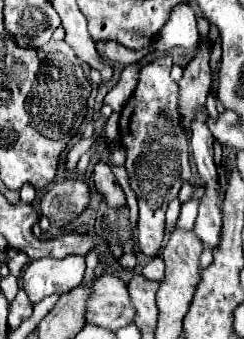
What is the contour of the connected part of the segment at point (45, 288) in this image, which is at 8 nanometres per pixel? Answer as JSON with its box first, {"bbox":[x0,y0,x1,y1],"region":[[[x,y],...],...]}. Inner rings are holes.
{"bbox":[23,255,85,303],"region":[[[69,255],[65,259],[45,257],[33,261],[23,273],[23,289],[31,303],[39,303],[43,297],[53,293],[67,293],[83,281],[85,257]]]}

